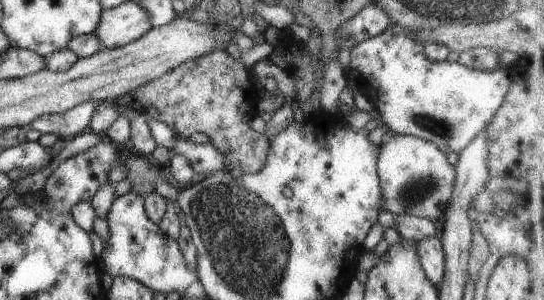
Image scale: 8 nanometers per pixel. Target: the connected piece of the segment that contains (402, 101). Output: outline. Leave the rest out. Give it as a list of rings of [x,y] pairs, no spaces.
[[[394,22],[383,33],[359,43],[351,50],[347,74],[350,81],[367,95],[393,134],[414,136],[432,142],[445,154],[460,154],[475,135],[487,129],[512,85],[509,71],[502,68],[489,72],[472,69],[458,62],[430,61],[425,56],[424,45],[412,37],[411,31]]]

